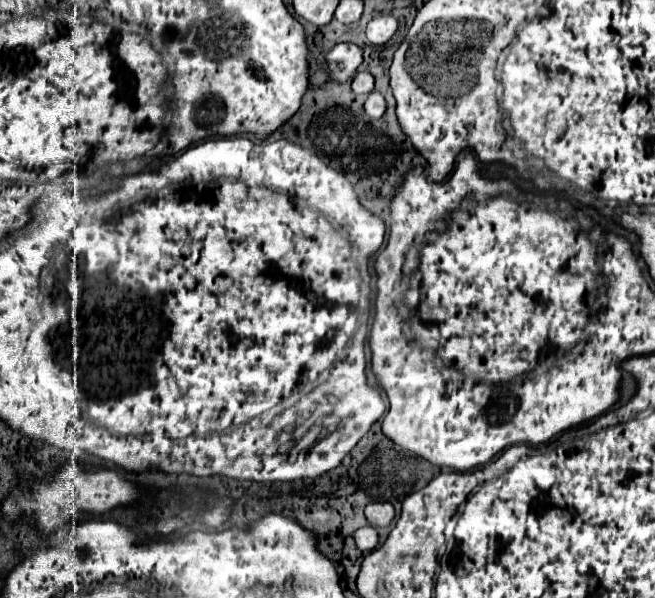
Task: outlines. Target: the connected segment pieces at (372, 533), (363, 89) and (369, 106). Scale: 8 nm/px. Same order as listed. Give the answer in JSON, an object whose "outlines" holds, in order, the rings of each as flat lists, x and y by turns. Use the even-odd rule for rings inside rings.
{"outlines":[[[363,526,353,536,357,542,357,548,363,552,371,552,377,546,377,530,373,526]],[[363,70,363,72,357,72,357,76,353,78,351,86,353,86,355,94,369,94,373,90,373,82,375,82,373,74,367,72,367,70]],[[371,92,367,102,365,102,365,112,371,116,371,118,381,118,383,112,385,112,385,100,379,92]]]}

